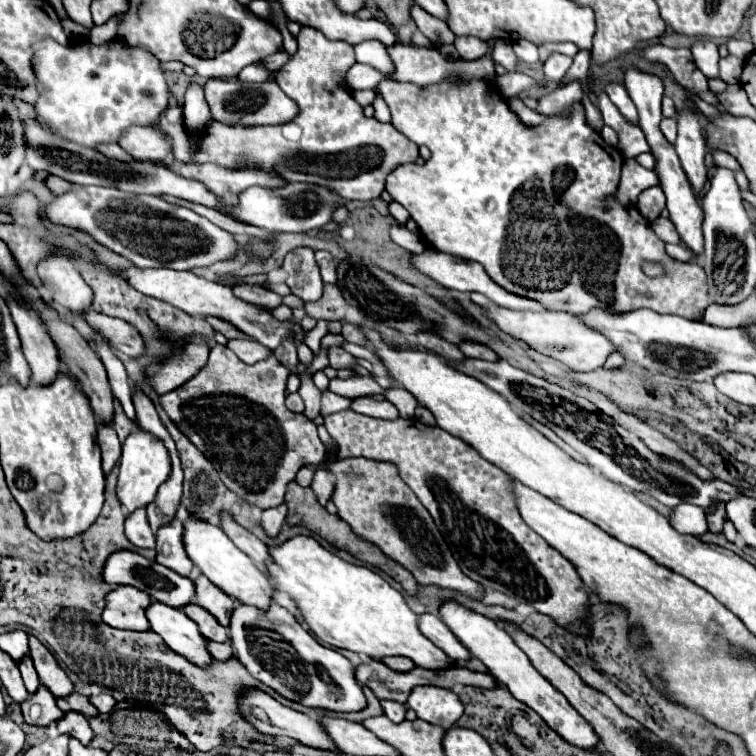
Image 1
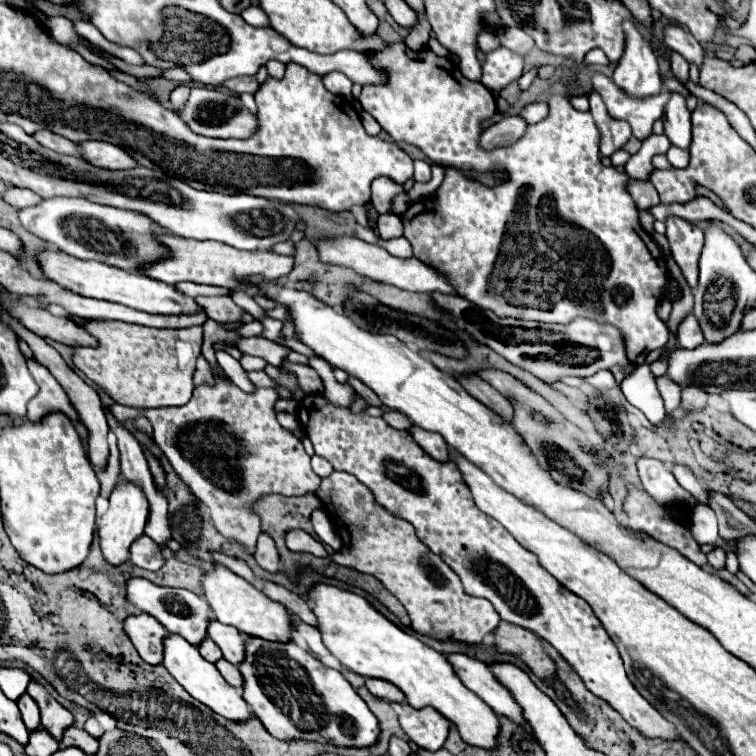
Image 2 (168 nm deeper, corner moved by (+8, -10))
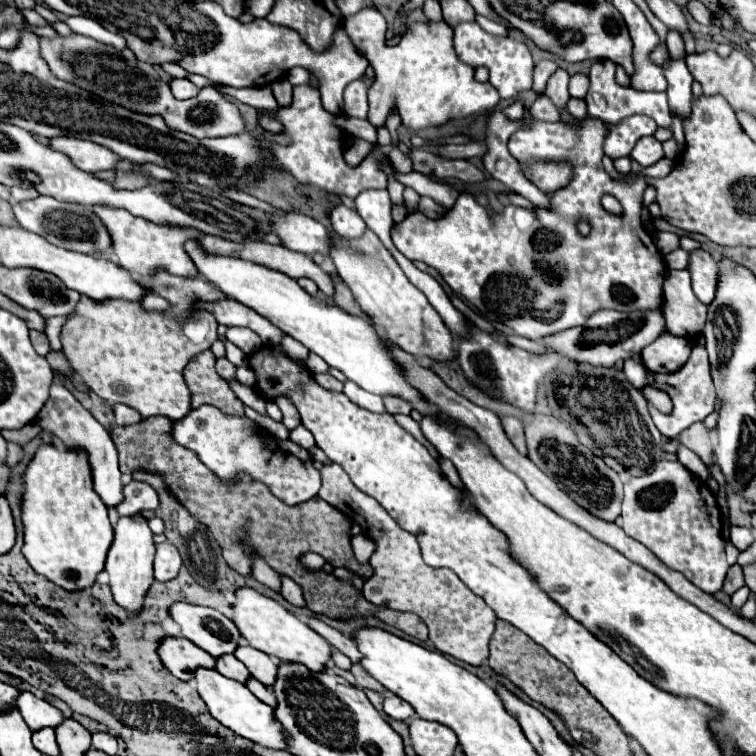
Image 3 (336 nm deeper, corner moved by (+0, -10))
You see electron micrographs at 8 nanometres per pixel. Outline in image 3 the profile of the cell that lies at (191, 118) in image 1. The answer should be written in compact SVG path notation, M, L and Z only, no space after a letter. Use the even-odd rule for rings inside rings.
M172 78L172 80L170 80L170 88L172 88L172 94L174 94L178 100L194 98L194 96L200 92L190 80L180 80L180 78Z

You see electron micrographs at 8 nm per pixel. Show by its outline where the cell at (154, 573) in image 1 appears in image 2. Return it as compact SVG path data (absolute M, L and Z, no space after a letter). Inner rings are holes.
M128 578L126 594L128 594L128 602L132 602L142 612L154 616L168 632L180 634L192 646L198 646L200 640L206 636L206 624L212 618L212 614L210 614L208 604L204 600L200 600L194 592L188 592L184 588L156 586L152 582L148 582L146 578Z

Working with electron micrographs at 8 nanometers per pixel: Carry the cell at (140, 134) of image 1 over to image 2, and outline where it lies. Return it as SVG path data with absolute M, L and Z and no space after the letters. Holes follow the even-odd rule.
M88 140L80 144L80 154L84 160L98 168L108 168L108 170L128 170L136 166L136 160L120 150L120 146L110 144L110 142L100 142L100 140Z

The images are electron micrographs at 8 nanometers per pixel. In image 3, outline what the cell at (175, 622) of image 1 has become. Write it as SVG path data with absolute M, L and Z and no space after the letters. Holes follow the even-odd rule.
M196 670L196 678L192 682L196 686L196 690L200 692L202 700L206 702L210 714L226 728L230 728L234 734L264 746L264 748L272 748L272 750L288 750L286 742L288 742L288 734L284 732L284 728L280 728L280 724L272 718L272 708L264 702L260 702L258 698L252 698L252 694L248 694L248 688L240 682L234 682L230 678L224 678L220 672L216 670Z

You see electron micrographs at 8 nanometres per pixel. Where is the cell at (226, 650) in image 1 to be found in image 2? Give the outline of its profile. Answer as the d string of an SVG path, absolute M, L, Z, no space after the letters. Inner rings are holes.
M220 658L220 662L216 662L216 668L218 672L224 676L224 680L234 686L234 688L242 688L242 676L238 672L236 666L232 666L230 662L224 662L224 658Z

